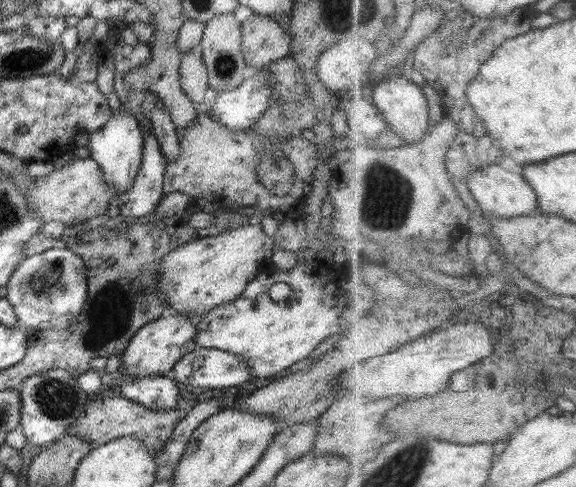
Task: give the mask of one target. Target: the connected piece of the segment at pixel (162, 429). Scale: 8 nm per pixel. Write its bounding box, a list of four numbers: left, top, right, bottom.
[65,396,185,453]

